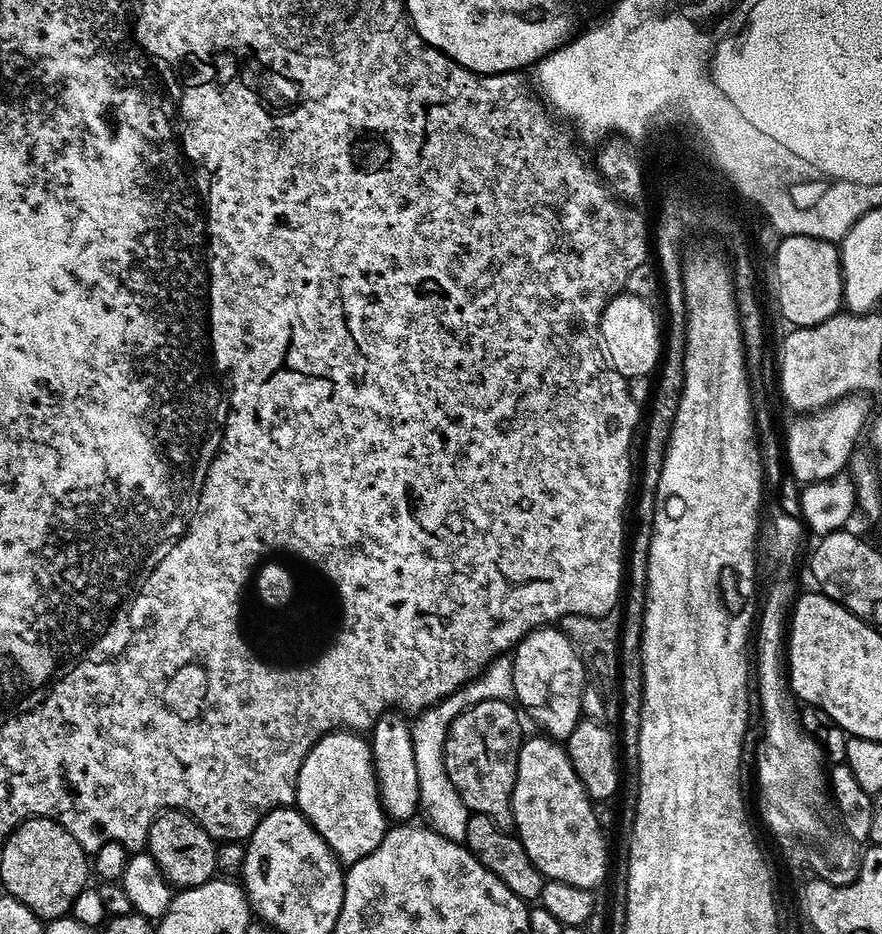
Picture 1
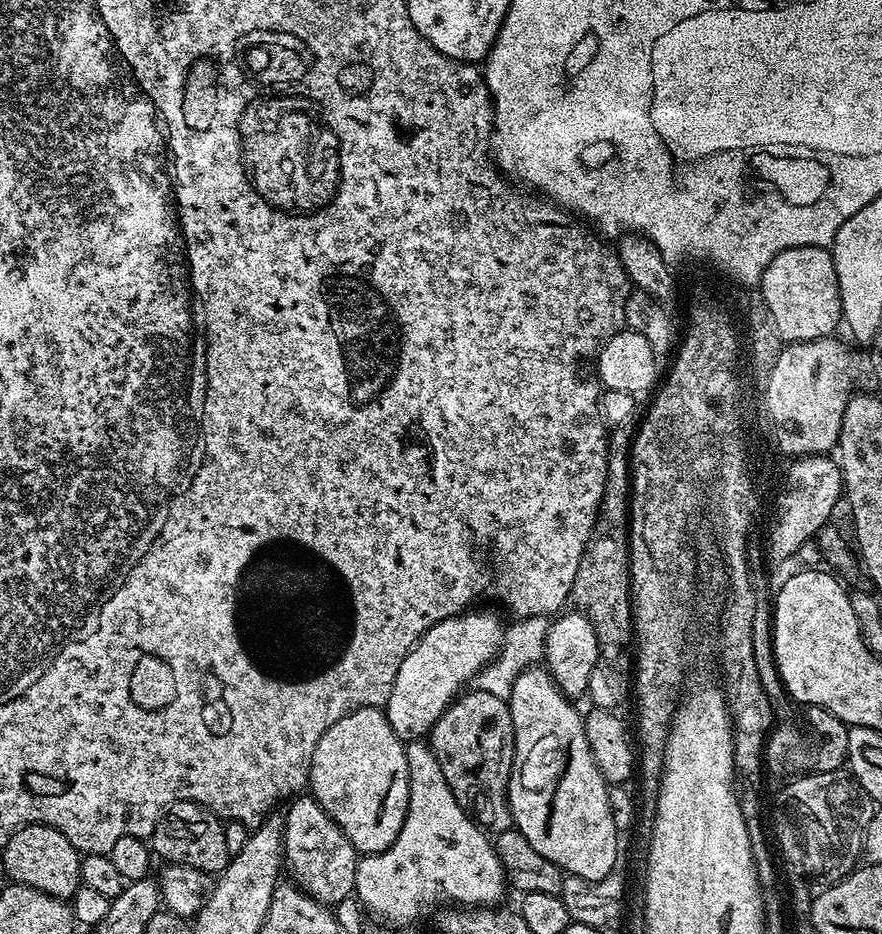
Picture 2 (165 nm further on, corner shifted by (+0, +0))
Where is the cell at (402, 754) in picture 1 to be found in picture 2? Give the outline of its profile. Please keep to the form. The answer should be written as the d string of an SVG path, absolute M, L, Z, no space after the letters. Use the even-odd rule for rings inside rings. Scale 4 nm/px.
M465 610L458 616L448 616L438 622L423 632L419 642L408 651L406 658L402 658L402 666L398 666L398 674L394 678L394 686L386 705L388 721L390 726L394 726L394 734L398 734L400 740L407 742L427 737L449 704L461 695L465 685L500 652L500 647L504 644L505 621L500 621L492 612L476 611Z

